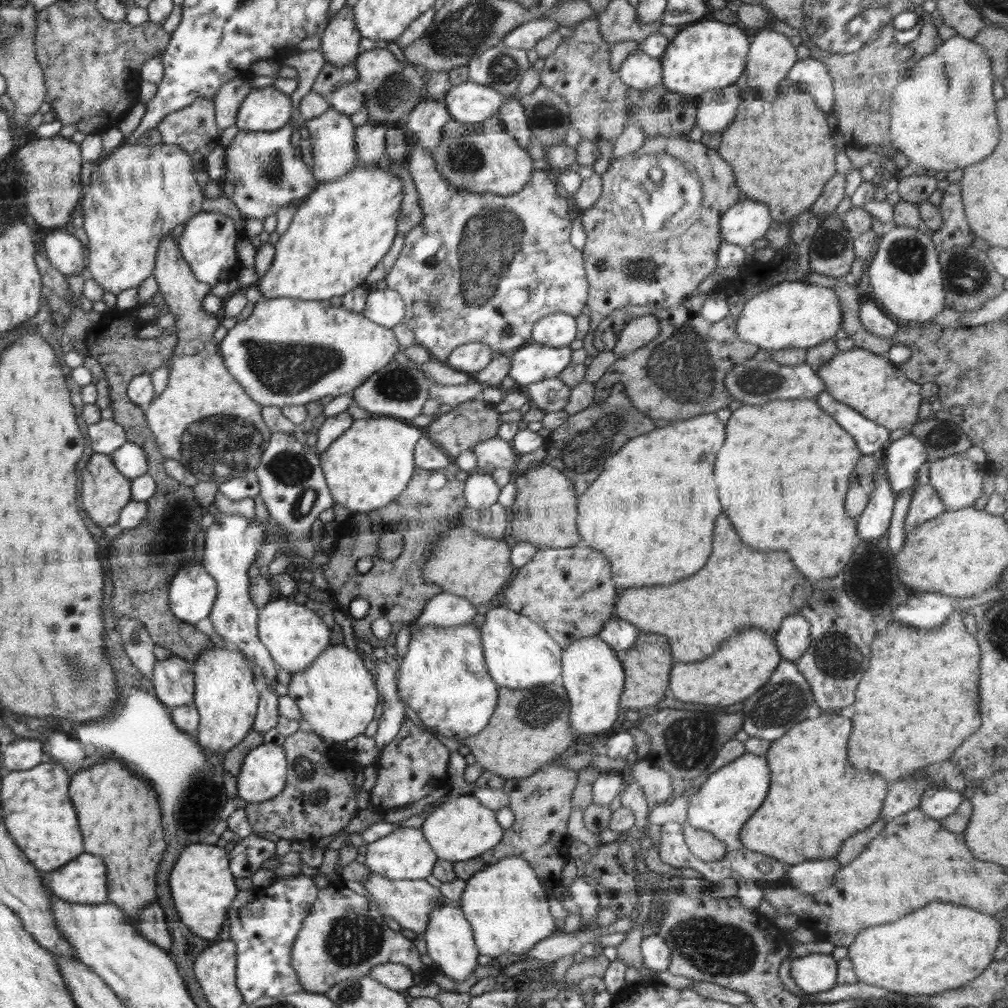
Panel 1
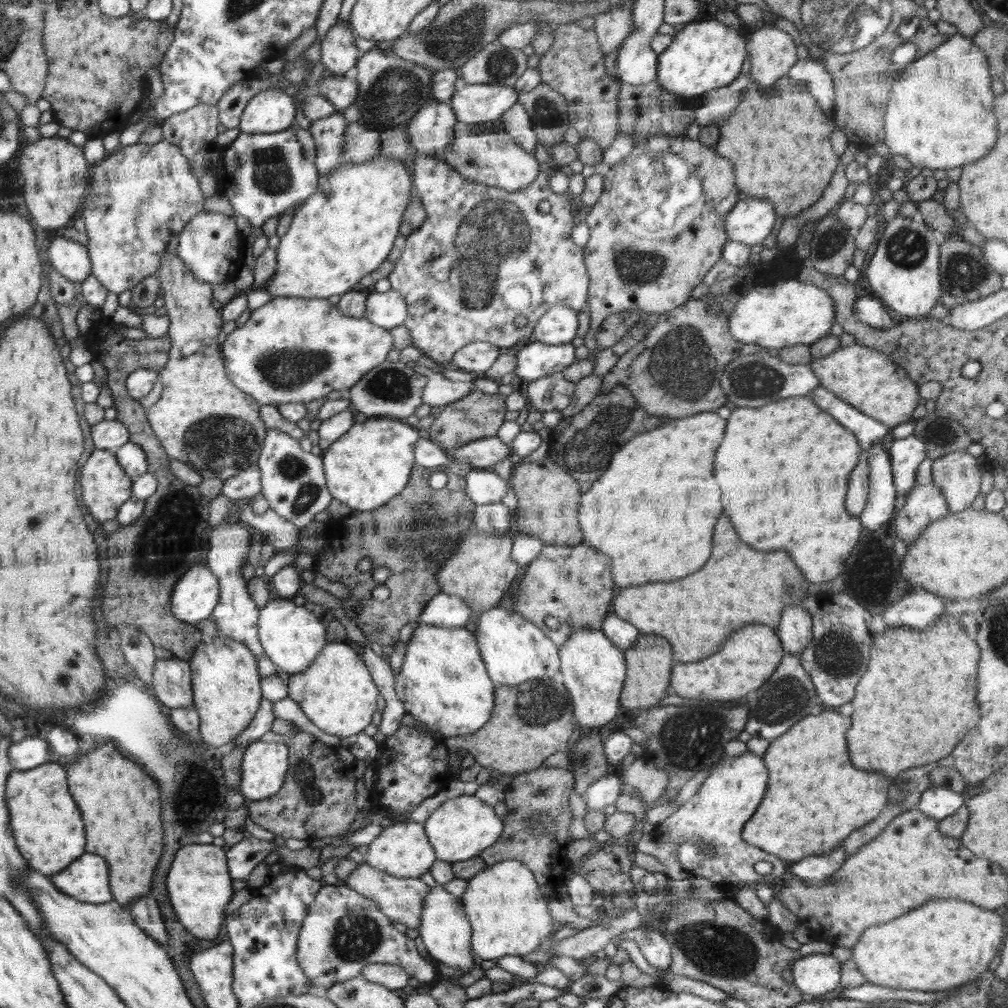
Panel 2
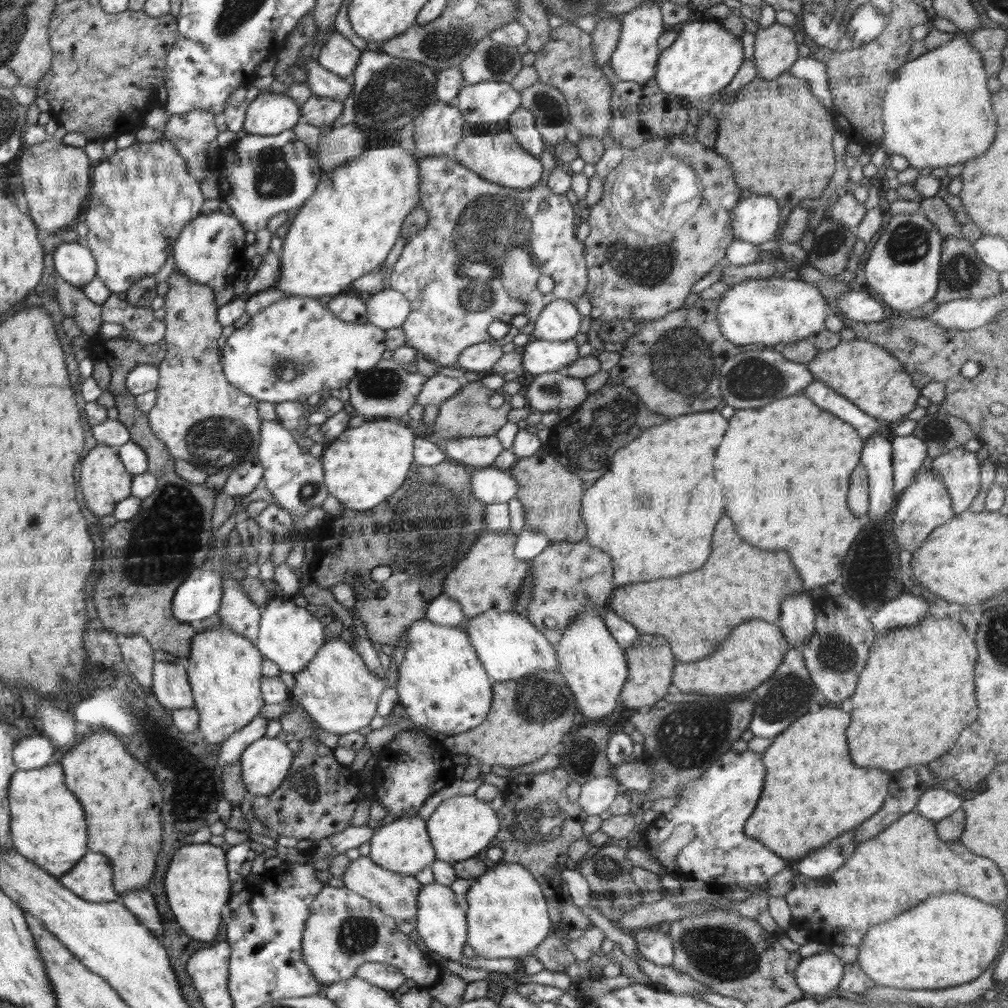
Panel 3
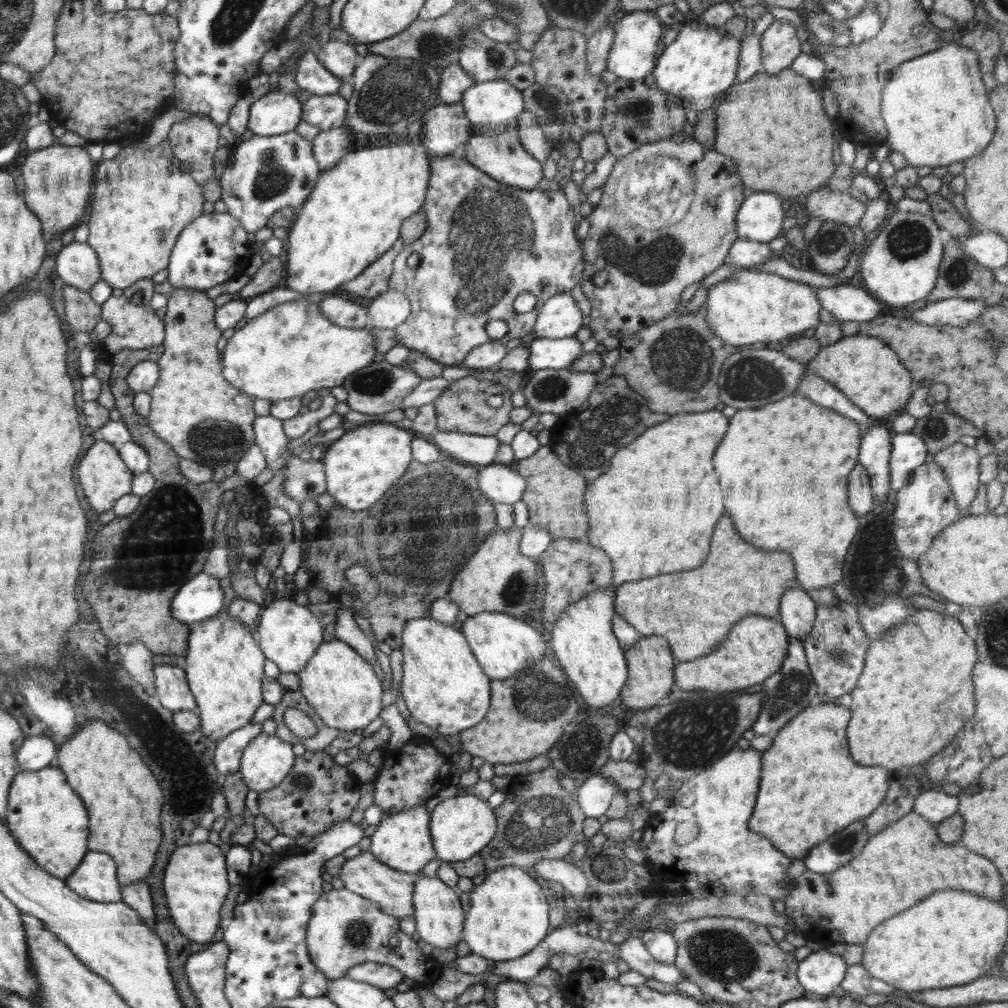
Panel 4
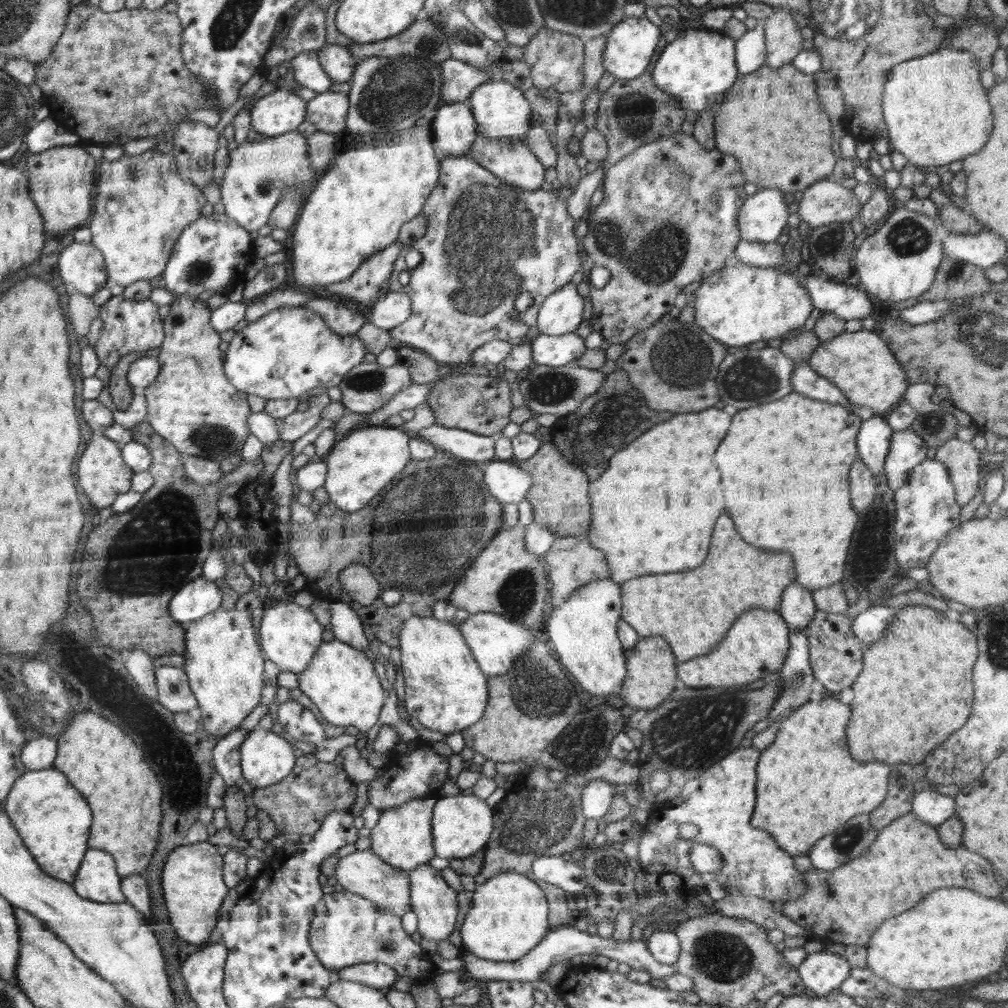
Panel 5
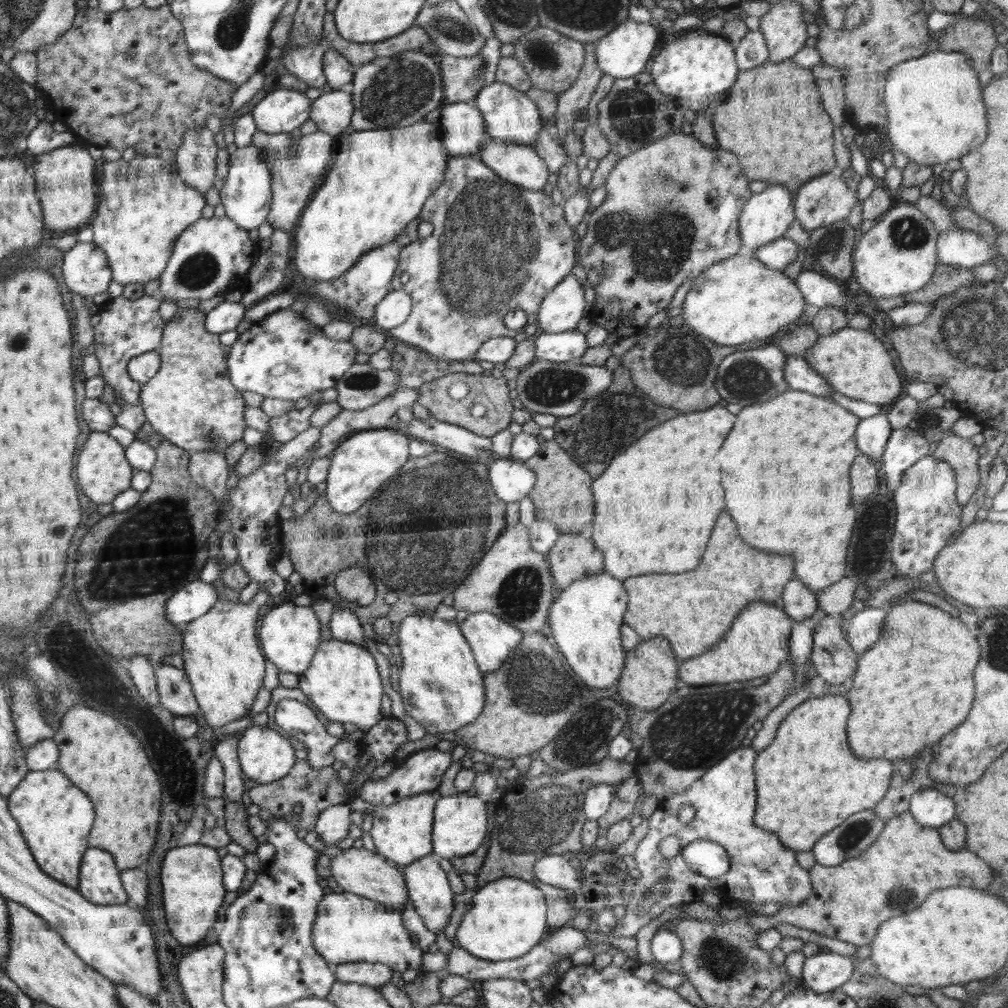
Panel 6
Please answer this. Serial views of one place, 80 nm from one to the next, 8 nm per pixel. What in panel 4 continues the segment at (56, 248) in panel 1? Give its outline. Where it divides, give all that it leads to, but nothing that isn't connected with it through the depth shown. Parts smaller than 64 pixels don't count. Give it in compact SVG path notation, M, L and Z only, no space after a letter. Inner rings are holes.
M72 241L57 254L56 274L66 285L87 292L102 278L99 255L87 242Z

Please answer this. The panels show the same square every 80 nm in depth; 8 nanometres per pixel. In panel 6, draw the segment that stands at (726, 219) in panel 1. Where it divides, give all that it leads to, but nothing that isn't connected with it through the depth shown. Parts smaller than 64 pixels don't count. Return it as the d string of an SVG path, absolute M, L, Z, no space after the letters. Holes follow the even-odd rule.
M772 184L746 201L739 214L739 233L743 251L752 252L783 236L795 218L793 199L794 193L788 188Z

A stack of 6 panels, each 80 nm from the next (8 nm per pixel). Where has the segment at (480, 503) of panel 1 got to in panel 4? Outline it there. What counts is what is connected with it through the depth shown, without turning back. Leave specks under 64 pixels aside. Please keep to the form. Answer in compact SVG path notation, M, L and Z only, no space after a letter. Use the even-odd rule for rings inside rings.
M492 463L478 473L477 487L494 503L514 504L521 500L526 479L518 474L514 465Z

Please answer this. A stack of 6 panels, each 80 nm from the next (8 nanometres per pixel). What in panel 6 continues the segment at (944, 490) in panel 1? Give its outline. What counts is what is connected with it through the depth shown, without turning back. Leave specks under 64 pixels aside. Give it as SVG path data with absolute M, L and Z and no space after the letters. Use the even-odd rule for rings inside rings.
M948 434L938 443L932 456L952 467L956 479L957 501L962 506L965 505L979 487L977 462L980 455L972 439L962 438L961 434Z

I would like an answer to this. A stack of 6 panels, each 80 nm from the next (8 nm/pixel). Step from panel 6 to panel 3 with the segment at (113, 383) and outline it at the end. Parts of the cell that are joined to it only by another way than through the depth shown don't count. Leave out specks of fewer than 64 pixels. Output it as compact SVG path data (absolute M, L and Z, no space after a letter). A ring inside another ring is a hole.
M112 293L101 304L101 321L116 323L123 327L120 340L138 342L142 346L158 344L165 339L168 324L157 320L151 307L138 308L125 300L120 300L117 293Z

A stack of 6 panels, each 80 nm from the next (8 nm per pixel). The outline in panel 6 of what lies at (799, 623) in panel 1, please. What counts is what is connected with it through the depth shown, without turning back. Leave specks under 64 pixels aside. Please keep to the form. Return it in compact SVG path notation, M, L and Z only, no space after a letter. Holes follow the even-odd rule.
M794 577L784 587L779 605L793 621L800 622L817 611L817 602L815 591Z

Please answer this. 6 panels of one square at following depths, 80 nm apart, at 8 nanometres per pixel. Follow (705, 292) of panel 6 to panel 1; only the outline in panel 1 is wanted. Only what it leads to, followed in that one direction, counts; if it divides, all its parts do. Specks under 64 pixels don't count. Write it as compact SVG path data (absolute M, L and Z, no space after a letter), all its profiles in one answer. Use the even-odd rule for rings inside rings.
M784 281L746 302L736 320L736 334L740 340L758 346L761 353L769 354L790 347L808 350L822 345L836 338L841 324L840 301L831 288L804 281Z

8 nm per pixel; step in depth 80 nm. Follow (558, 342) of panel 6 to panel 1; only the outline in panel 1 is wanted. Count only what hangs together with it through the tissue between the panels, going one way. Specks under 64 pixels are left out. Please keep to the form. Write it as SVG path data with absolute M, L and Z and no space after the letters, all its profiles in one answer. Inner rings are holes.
M528 342L512 356L512 366L508 376L516 387L527 387L534 382L552 378L570 365L572 350L570 346L552 347Z

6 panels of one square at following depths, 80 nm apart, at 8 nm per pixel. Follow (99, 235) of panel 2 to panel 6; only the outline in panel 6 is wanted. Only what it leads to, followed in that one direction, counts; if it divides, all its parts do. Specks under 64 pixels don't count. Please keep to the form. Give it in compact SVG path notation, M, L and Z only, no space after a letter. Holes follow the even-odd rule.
M155 156L134 157L132 160L120 158L102 162L100 167L98 218L92 222L93 241L108 255L114 282L122 285L146 283L156 280L162 274L177 238L190 226L202 218L202 208L206 206L202 192L186 183L177 172L175 159Z

